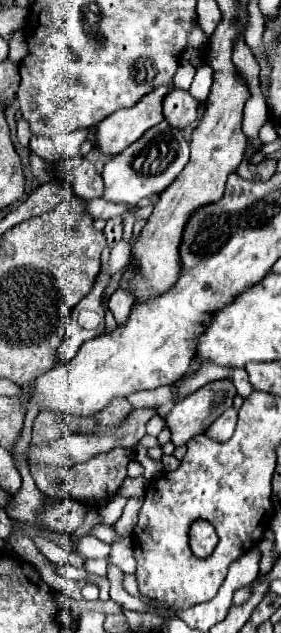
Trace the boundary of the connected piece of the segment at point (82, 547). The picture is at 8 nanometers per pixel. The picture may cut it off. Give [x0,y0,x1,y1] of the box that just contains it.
[74,536,110,558]

